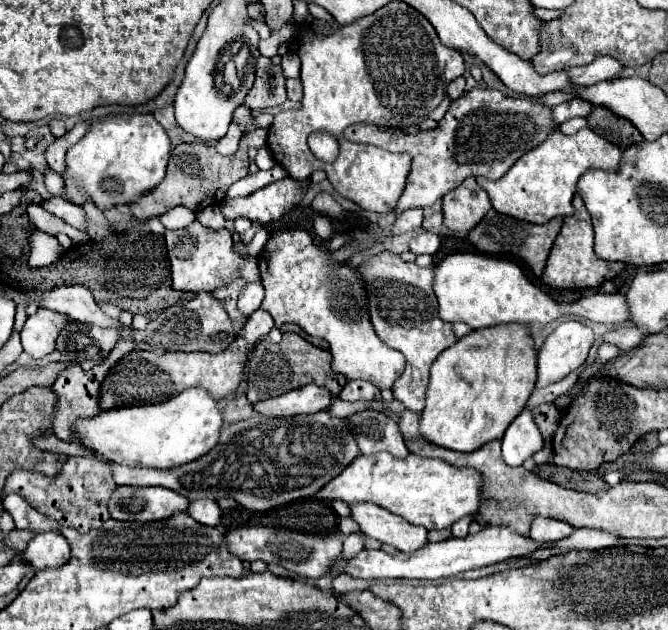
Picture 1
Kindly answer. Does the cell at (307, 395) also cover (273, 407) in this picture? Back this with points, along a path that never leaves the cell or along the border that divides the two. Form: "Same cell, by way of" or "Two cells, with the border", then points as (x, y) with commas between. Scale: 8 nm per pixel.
Same cell, by way of (274, 407)

